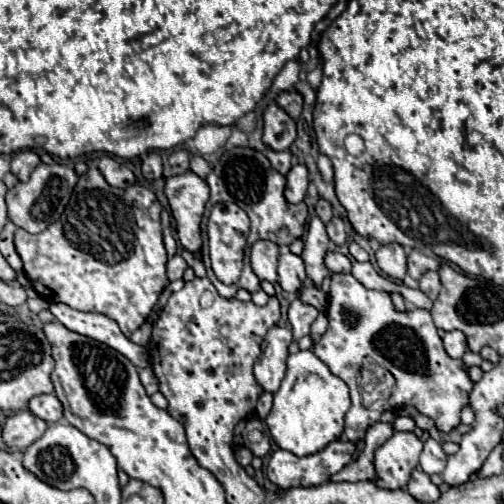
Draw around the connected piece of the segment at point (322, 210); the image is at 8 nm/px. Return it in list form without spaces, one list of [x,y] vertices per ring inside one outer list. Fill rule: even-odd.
[[[319,199],[319,201],[317,201],[315,213],[317,213],[317,217],[319,217],[323,223],[329,223],[329,219],[333,217],[333,209],[331,209],[331,205],[329,205],[325,199]]]

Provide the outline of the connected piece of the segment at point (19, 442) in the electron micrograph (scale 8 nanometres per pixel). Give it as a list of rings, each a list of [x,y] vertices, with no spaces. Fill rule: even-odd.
[[[19,411],[11,415],[3,425],[3,441],[11,449],[27,449],[47,429],[47,423],[35,417],[31,411]]]

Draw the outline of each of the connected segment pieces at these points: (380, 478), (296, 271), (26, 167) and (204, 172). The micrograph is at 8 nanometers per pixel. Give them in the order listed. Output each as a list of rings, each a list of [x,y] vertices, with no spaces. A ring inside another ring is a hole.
[[[393,433],[393,437],[375,451],[377,485],[385,489],[403,489],[411,471],[419,465],[423,443],[415,433]]]
[[[281,251],[279,255],[279,285],[285,291],[299,291],[305,277],[305,265],[299,255],[291,251]]]
[[[19,151],[11,157],[11,173],[19,179],[19,181],[27,181],[31,171],[39,165],[39,157],[33,151]]]
[[[191,157],[191,171],[197,173],[201,179],[205,179],[209,175],[211,167],[209,167],[209,163],[203,157]]]

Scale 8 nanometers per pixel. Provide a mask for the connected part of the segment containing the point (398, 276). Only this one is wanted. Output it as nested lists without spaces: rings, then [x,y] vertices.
[[[391,243],[391,245],[383,245],[377,253],[377,265],[379,269],[395,279],[395,281],[403,281],[403,277],[407,275],[407,253],[403,251],[403,247],[399,243]]]

